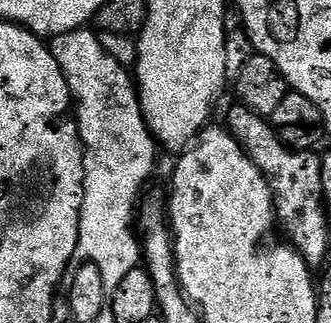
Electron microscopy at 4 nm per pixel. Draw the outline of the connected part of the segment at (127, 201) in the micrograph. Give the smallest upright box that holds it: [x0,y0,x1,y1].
[50,27,158,298]

